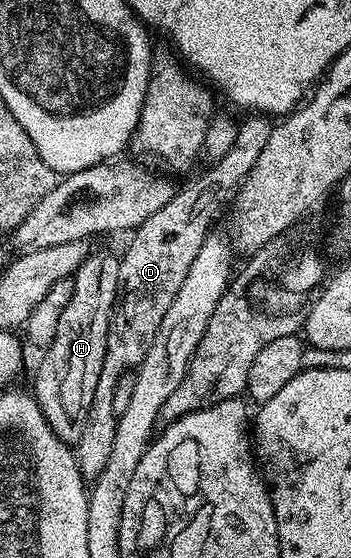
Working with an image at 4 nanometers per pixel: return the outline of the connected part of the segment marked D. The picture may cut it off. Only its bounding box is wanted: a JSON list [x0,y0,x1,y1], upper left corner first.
[73,116,271,479]

